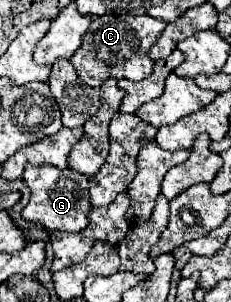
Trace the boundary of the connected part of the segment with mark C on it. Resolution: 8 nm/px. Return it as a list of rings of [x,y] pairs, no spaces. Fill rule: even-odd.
[[[97,16],[91,20],[89,32],[83,36],[83,44],[71,56],[71,64],[75,66],[77,76],[91,88],[99,88],[107,78],[127,78],[127,80],[143,80],[153,72],[153,62],[147,52],[157,42],[166,24],[151,16]]]

